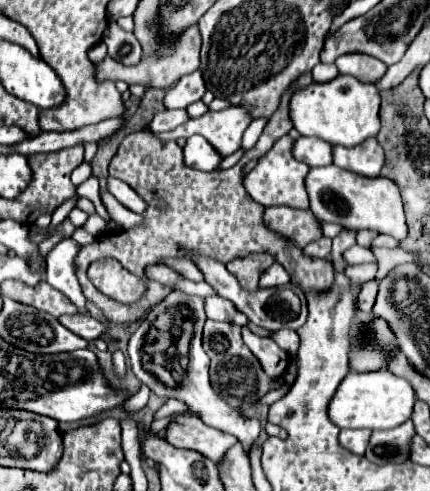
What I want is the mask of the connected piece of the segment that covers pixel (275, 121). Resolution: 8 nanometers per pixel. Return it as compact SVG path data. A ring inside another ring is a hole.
M291 94L283 96L281 108L269 118L259 142L255 148L247 150L245 156L229 170L223 172L197 172L195 168L189 168L183 162L181 146L177 142L159 142L149 130L139 130L123 138L117 154L113 156L109 164L109 174L115 178L121 178L129 186L135 188L135 192L147 202L145 224L141 228L131 230L107 230L99 234L93 244L81 246L81 250L75 256L75 274L79 278L79 284L83 288L83 294L89 302L93 302L109 322L119 326L131 326L139 322L149 308L159 304L167 294L173 292L171 286L155 282L147 278L147 266L165 264L167 258L185 258L191 260L191 254L201 254L207 258L213 258L217 262L231 262L235 258L249 256L253 252L269 252L283 268L289 272L291 280L297 282L303 292L305 290L327 290L333 284L335 268L325 258L311 258L303 252L303 248L297 248L297 244L289 244L285 236L277 236L277 232L269 232L263 222L265 206L257 204L241 184L243 180L243 168L249 160L263 156L281 136L289 134L293 128L293 122L289 118L289 102ZM113 256L129 272L139 276L145 284L145 296L141 296L141 304L117 304L117 300L107 298L101 294L91 280L87 278L89 262Z

